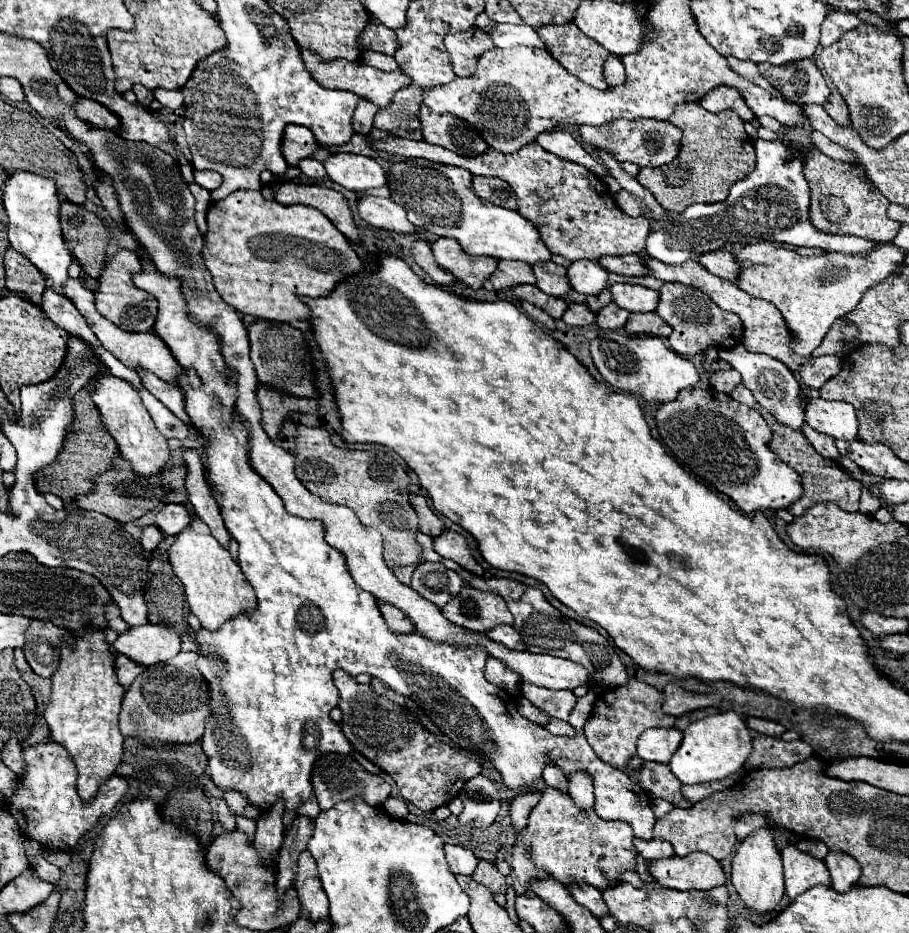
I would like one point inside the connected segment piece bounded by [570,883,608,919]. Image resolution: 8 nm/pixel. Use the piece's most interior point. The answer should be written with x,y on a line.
588,897

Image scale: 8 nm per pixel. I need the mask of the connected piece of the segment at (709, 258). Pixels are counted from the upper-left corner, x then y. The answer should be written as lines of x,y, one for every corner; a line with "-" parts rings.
718,249
718,251
710,251
710,253
704,253
700,257
700,265
704,265
710,273
726,279
726,281
732,281
732,283
738,283
738,277
740,277
740,261
736,259
736,255
732,251
726,251
726,249

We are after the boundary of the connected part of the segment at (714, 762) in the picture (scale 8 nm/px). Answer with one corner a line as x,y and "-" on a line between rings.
726,711
698,719
696,723
690,723
684,729
682,745
672,755
670,769
680,779
680,783
686,785
722,781
732,773
740,771
746,759
750,757
750,753
752,753
752,731
734,711

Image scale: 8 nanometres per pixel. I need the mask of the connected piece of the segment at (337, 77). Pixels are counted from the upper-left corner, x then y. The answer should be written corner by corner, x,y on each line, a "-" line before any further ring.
302,49
302,57
304,63
308,67
308,71
312,73
312,77
318,79
318,83
322,83
322,87
326,89
346,89
346,91
354,91
356,95
362,95
364,99
376,103
378,107
386,107
390,103
390,99
394,97
394,93
398,89
402,89
404,85
408,85
408,77
396,69
392,73
374,69
370,65
366,65
364,61
348,61
348,59
338,59
338,61
322,61
320,57
316,57
312,51

